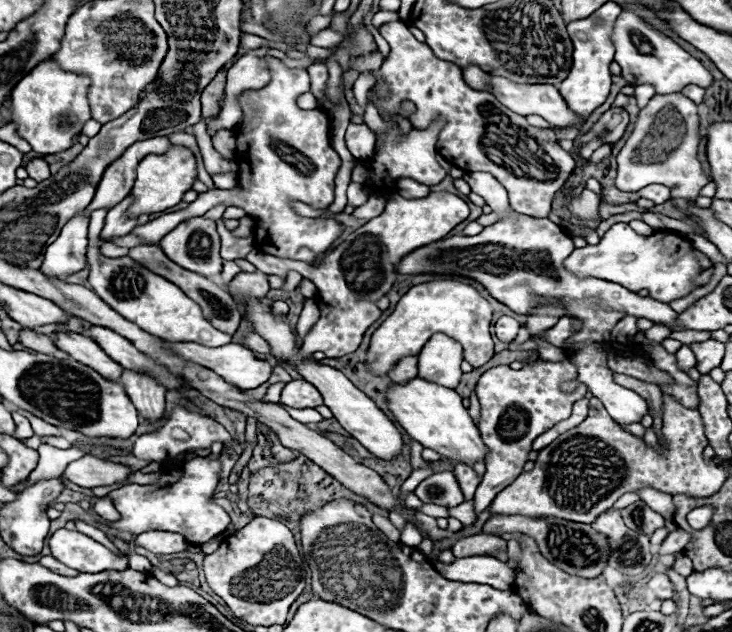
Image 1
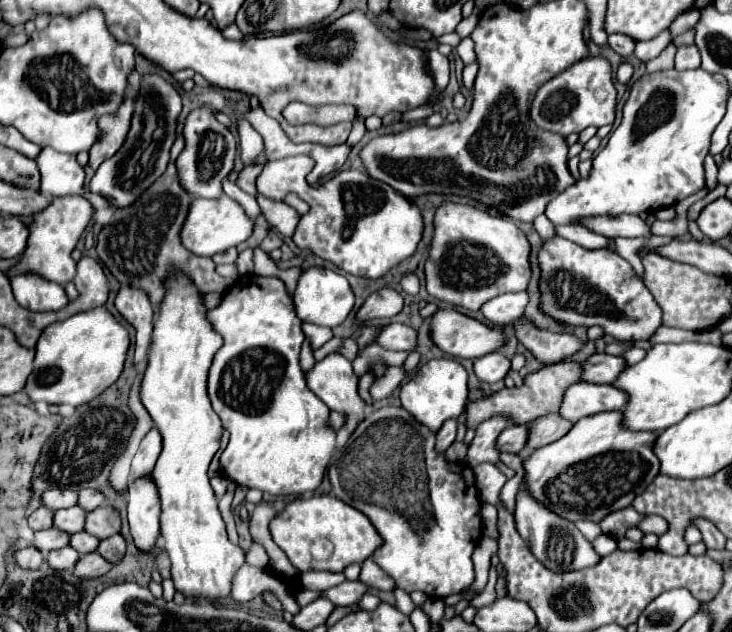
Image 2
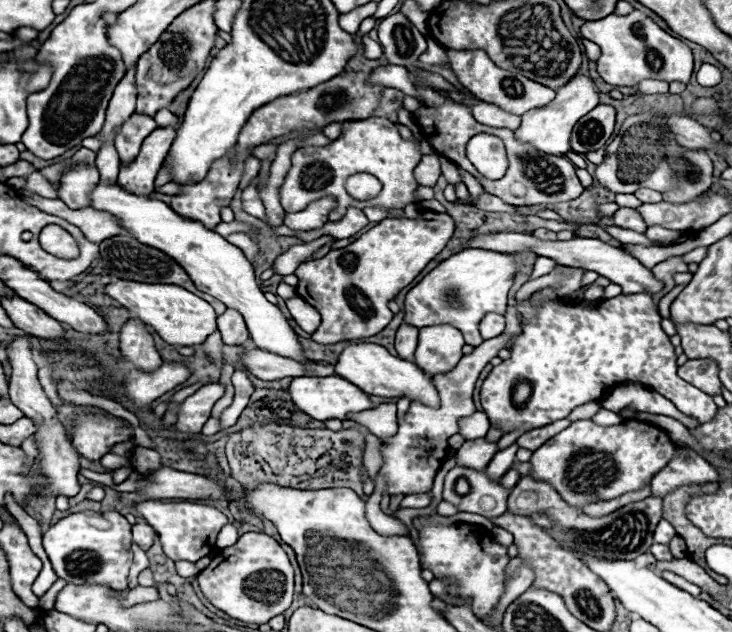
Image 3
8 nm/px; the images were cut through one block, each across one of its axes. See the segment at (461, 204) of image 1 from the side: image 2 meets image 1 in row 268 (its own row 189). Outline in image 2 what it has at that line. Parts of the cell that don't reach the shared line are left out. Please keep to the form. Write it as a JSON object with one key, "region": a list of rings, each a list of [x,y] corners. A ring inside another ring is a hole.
{"region":[[[303,155],[268,162],[256,184],[258,192],[268,198],[284,200],[288,192],[296,192],[308,202],[310,210],[300,218],[292,234],[298,248],[306,248],[340,270],[368,280],[382,278],[390,268],[414,254],[424,226],[420,210],[410,198],[362,170],[344,170],[320,186],[310,186],[306,176],[313,168],[313,161]]]}

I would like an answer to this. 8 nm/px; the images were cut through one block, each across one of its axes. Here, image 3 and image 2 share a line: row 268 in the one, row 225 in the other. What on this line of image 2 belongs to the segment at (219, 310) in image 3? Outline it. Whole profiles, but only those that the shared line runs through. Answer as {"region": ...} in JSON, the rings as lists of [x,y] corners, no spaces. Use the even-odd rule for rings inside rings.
{"region":[[[170,162],[168,170],[162,178],[158,178],[132,206],[116,210],[110,224],[104,226],[98,234],[96,252],[98,258],[110,268],[110,272],[124,284],[128,280],[132,286],[138,286],[148,292],[154,308],[158,310],[160,300],[164,296],[162,280],[168,278],[172,268],[180,268],[188,272],[192,282],[200,288],[202,294],[208,292],[224,292],[230,288],[232,280],[222,278],[216,272],[216,264],[204,256],[192,256],[180,244],[180,228],[188,216],[192,196],[180,188],[180,180],[176,180],[176,164]]]}

